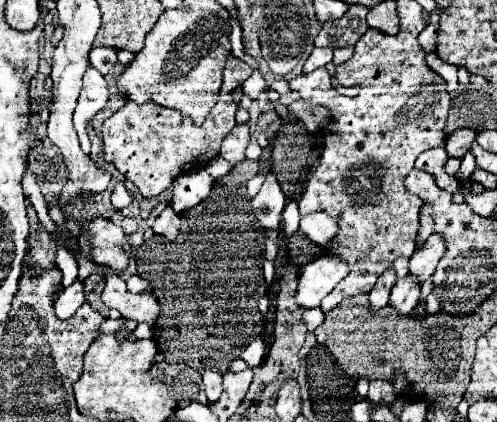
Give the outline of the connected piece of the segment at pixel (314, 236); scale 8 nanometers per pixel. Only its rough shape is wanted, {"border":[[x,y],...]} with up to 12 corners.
{"border":[[325,212],[301,218],[299,232],[327,244],[339,224]]}

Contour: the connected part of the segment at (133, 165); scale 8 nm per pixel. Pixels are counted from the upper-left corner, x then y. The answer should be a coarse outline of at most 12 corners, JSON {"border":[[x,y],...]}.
{"border":[[229,56],[217,104],[197,126],[127,102],[101,128],[105,160],[145,198],[219,154],[231,94],[253,68]]}

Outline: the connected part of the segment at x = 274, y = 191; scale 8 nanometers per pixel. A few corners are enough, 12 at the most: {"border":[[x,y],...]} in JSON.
{"border":[[273,172],[251,204],[263,228],[279,228],[285,194]]}

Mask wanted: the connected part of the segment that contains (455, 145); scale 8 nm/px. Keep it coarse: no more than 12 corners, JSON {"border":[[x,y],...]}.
{"border":[[455,130],[447,138],[447,154],[463,158],[477,138],[475,130]]}

